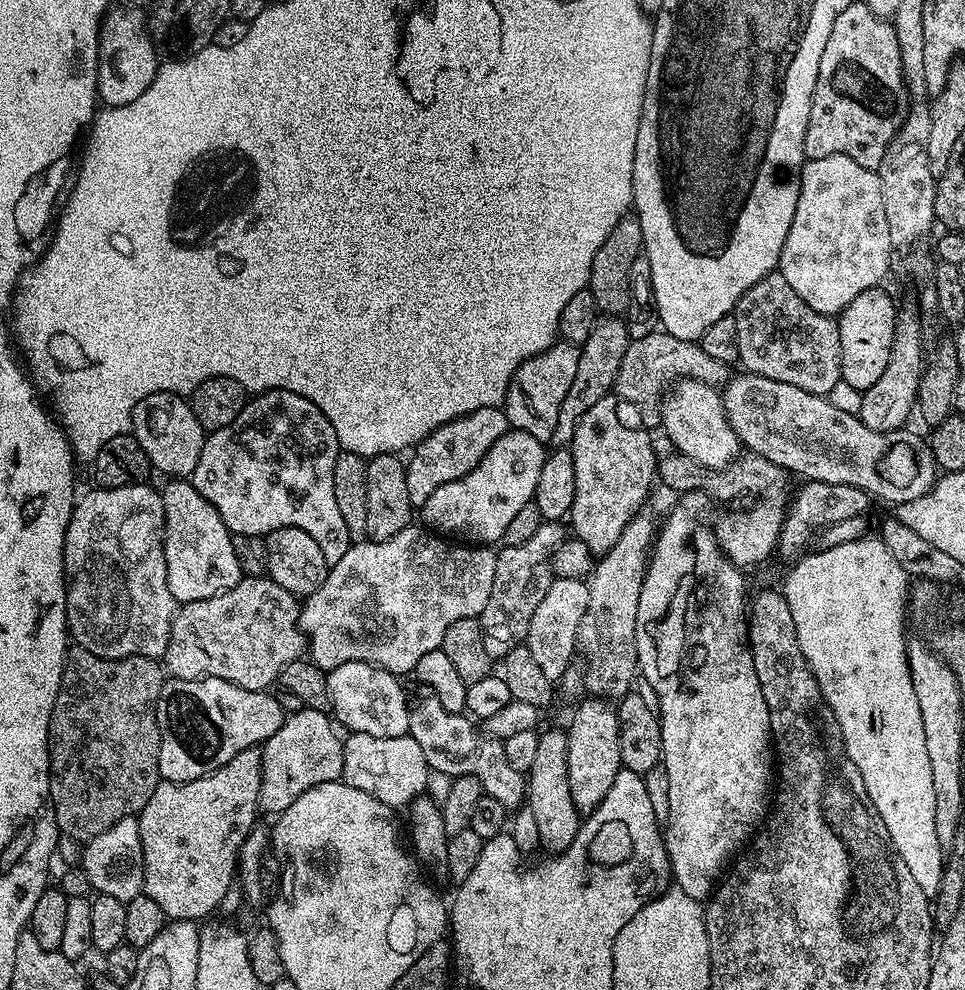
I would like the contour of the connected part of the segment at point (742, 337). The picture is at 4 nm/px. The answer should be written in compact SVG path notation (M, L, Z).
M779 270L754 282L734 309L738 326L738 364L745 373L786 382L827 396L840 381L840 326L833 317L810 310Z

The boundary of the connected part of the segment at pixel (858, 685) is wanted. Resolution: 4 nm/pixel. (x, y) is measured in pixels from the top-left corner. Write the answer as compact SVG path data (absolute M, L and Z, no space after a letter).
M861 538L854 542L836 544L832 548L824 548L816 552L813 556L797 559L789 570L788 577L784 580L782 593L789 603L790 612L794 618L794 630L797 631L797 640L801 646L801 652L805 656L810 671L817 680L817 686L823 696L824 703L831 719L838 722L840 733L844 739L844 751L848 753L848 759L854 766L858 766L858 774L862 774L862 782L866 782L866 794L874 806L874 810L888 812L888 816L896 816L896 820L888 820L888 824L896 824L896 828L886 827L886 834L890 834L892 849L900 849L900 832L908 836L908 832L920 832L920 824L924 820L934 820L934 786L930 775L930 758L926 755L926 734L922 734L922 710L918 708L918 694L914 694L914 682L910 678L910 666L908 665L908 645L909 641L904 640L904 620L906 624L906 600L904 595L908 592L909 577L898 566L894 554L886 550L886 546L878 539Z

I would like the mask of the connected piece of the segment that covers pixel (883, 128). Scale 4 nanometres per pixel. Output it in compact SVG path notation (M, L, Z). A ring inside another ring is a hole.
M863 2L846 6L846 10L834 18L834 30L830 30L826 50L822 50L822 62L818 62L818 82L810 102L804 159L830 158L834 154L842 154L846 158L854 158L858 166L879 169L894 134L900 129L900 123L908 117L909 107L902 54L898 54L898 38L894 38L891 19L874 14L874 10Z

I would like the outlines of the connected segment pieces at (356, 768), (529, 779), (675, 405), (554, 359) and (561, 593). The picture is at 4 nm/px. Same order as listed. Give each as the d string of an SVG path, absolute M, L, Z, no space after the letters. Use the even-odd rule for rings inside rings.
M353 732L345 735L343 741L340 779L354 786L354 790L362 790L370 794L370 798L378 798L378 802L393 810L403 809L417 796L425 795L430 769L422 754L422 746L418 746L412 736L382 738Z
M563 727L543 729L538 738L538 750L526 774L526 806L538 825L538 838L549 853L565 852L574 840L582 823L582 814L570 798L570 774L566 754L568 734Z
M677 380L671 385L670 391L665 395L660 409L660 424L673 444L675 451L681 456L698 462L704 468L722 469L731 464L737 456L741 455L742 445L740 439L734 434L730 422L724 413L724 402L721 393L713 385L703 384L697 380Z
M553 342L542 354L532 356L514 374L506 390L502 405L509 425L515 431L534 434L534 438L548 442L554 434L558 422L558 409L574 382L574 373L578 371L579 347L567 342Z
M556 578L553 579L550 590L546 590L546 595L542 598L542 603L538 605L538 610L534 610L534 618L530 618L530 630L528 631L526 646L530 650L530 654L534 654L534 659L538 661L538 667L545 672L546 678L550 678L553 682L563 681L566 670L574 663L574 657L578 652L576 646L578 625L582 623L582 614L586 614L586 601L588 599L590 599L590 594L585 581Z

